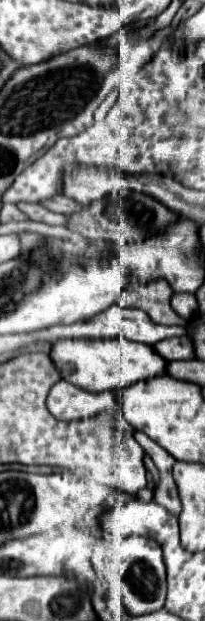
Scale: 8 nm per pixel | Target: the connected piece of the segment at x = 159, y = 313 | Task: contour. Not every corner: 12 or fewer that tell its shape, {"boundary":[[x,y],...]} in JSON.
{"boundary":[[166,281],[130,285],[118,305],[142,309],[154,323],[184,325]]}

